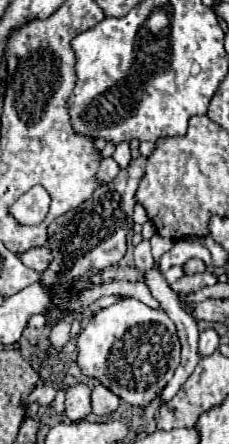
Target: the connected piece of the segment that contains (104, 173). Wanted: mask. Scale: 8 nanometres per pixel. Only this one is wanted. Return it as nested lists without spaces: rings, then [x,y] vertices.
[[[112,157],[102,159],[102,163],[98,167],[98,181],[100,183],[110,183],[110,181],[114,181],[114,177],[118,173],[120,173],[120,167],[118,167],[118,163]]]

